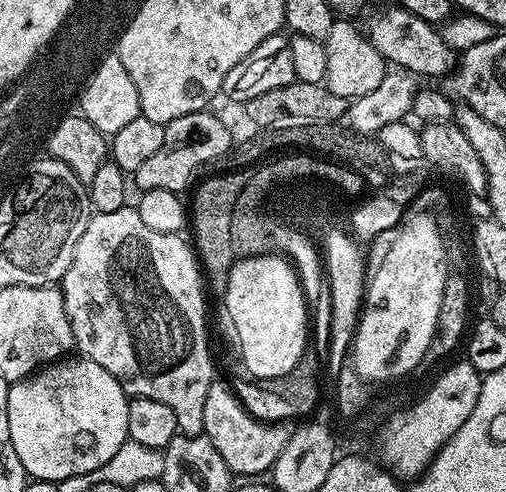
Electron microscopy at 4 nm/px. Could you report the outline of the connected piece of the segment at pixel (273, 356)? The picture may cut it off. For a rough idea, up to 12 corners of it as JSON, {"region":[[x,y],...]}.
{"region":[[284,257],[239,259],[224,296],[251,378],[308,349],[308,302]]}

